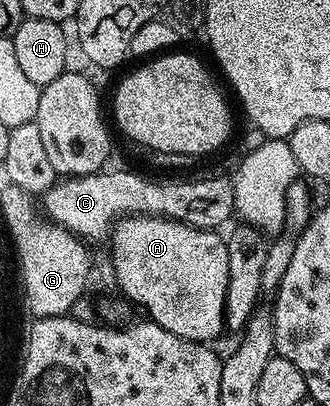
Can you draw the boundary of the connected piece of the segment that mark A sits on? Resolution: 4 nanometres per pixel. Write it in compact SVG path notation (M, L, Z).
M132 214L122 217L109 237L111 265L117 274L119 292L142 311L144 308L151 315L148 316L150 323L160 324L169 330L169 334L177 334L182 340L192 342L213 342L211 340L225 332L223 311L229 286L229 250L227 240L219 235L210 228L194 228L192 224L164 216Z

